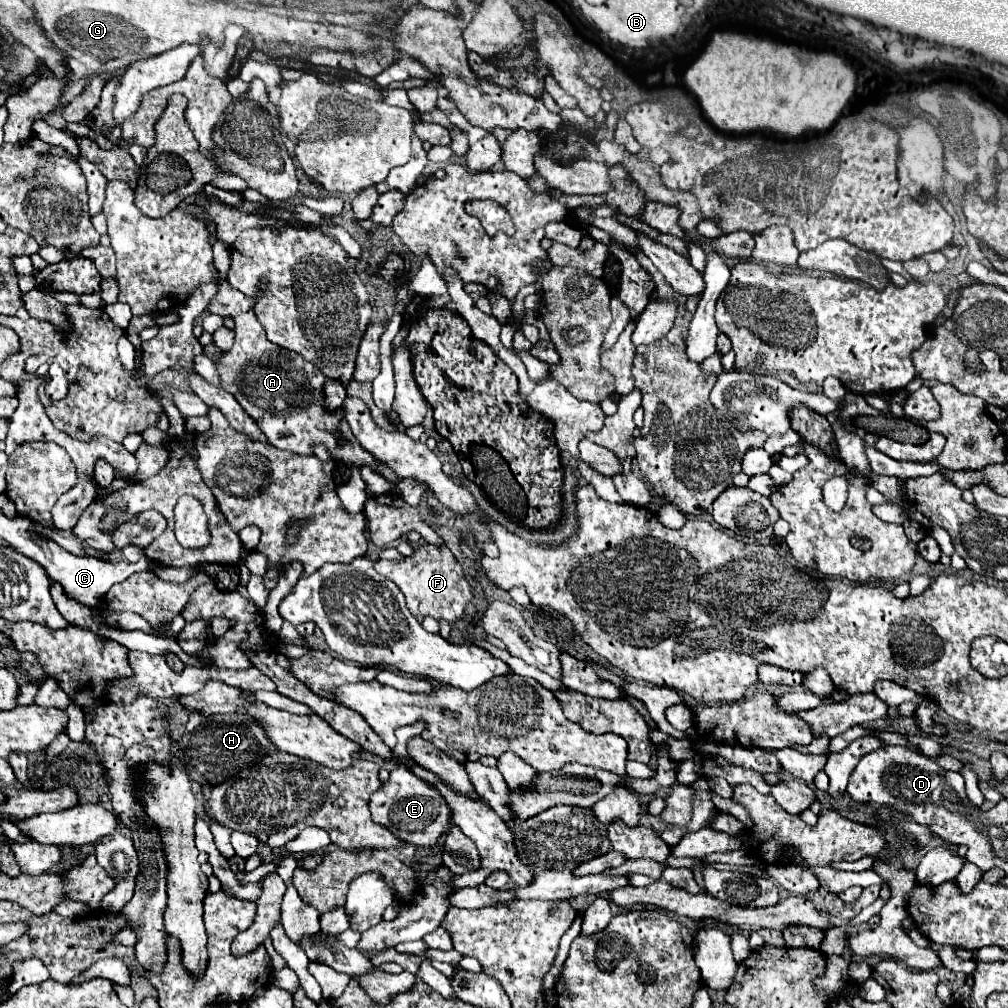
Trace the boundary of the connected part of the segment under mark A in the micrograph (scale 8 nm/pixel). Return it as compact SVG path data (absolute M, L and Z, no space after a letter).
M222 282L222 288L208 306L208 310L218 316L232 316L236 322L234 330L240 342L234 342L234 346L228 352L224 352L224 356L216 362L216 368L220 372L222 388L228 390L240 402L240 406L254 418L254 422L266 434L270 444L274 444L280 450L292 450L304 456L312 456L314 446L322 444L336 462L344 462L348 466L352 464L356 468L370 466L374 472L378 472L392 484L398 484L402 480L390 468L386 468L386 464L382 464L378 458L366 452L358 444L358 440L354 440L354 434L348 422L344 420L342 408L324 408L326 376L322 376L322 370L318 370L312 362L304 360L298 352L280 348L266 338L262 324L256 320L252 298L238 292L236 288L230 288L228 282Z

